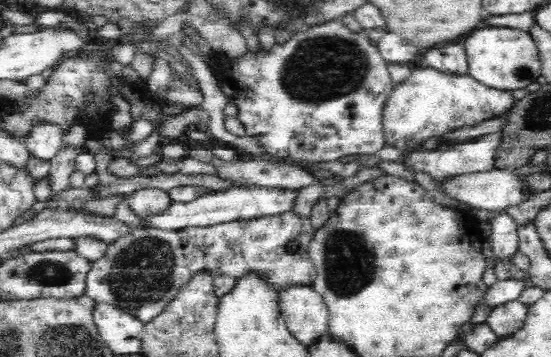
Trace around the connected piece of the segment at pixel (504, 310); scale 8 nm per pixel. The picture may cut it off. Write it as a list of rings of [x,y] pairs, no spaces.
[[[512,300],[492,309],[485,324],[488,324],[498,338],[520,331],[528,313],[528,305]]]

